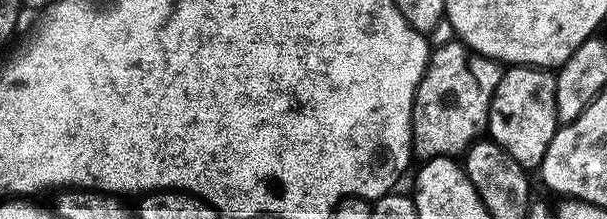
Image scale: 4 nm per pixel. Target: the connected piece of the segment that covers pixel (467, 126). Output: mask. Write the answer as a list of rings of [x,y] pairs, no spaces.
[[[458,40],[430,51],[427,67],[411,109],[411,148],[416,159],[458,159],[487,130],[491,97],[501,80],[504,67]]]

